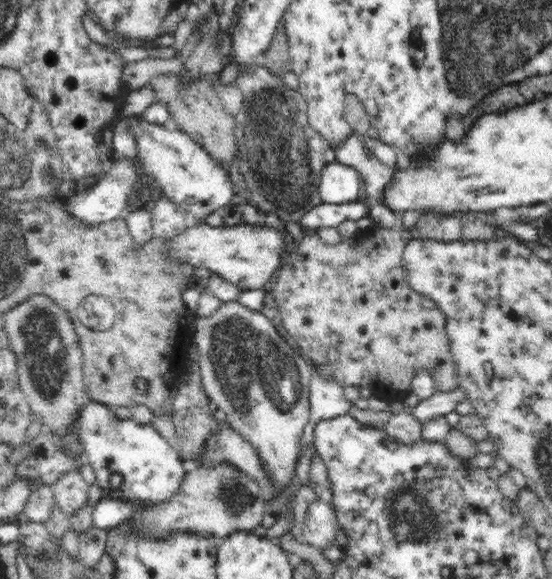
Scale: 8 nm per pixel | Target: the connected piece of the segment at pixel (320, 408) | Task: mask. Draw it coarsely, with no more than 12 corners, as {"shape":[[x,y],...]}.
{"shape":[[316,365],[309,389],[310,421],[300,452],[314,442],[318,422],[348,415],[352,404],[336,379]]}

